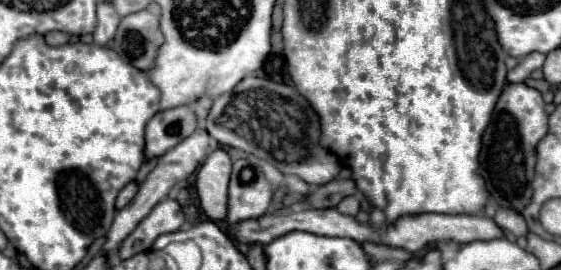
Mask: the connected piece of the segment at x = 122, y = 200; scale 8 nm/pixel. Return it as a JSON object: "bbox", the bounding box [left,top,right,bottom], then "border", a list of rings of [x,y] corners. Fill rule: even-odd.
{"bbox":[115,180,139,210],"border":[[[131,180],[121,192],[119,192],[119,196],[117,196],[117,202],[115,202],[115,206],[117,206],[117,210],[121,210],[121,208],[125,208],[131,200],[133,200],[133,194],[139,190],[139,182],[137,180]]]}

